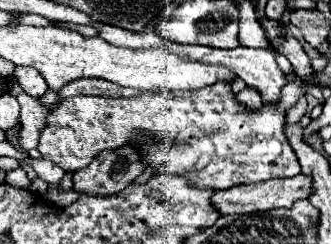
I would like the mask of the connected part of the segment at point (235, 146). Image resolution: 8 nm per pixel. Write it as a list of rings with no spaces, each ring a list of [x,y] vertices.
[[[218,82],[214,86],[178,92],[178,94],[152,90],[134,98],[102,98],[102,96],[68,98],[66,102],[58,104],[50,114],[40,134],[38,150],[42,152],[44,160],[58,164],[66,172],[76,172],[78,168],[88,166],[94,160],[94,156],[102,150],[114,150],[122,144],[134,144],[144,154],[146,166],[154,168],[154,174],[158,172],[180,174],[200,190],[204,188],[226,190],[232,186],[254,184],[270,178],[290,178],[300,172],[300,166],[298,166],[298,158],[294,158],[294,150],[290,150],[290,144],[282,134],[282,126],[284,126],[284,112],[296,104],[300,94],[304,94],[304,88],[288,82],[286,90],[282,90],[282,106],[262,106],[258,114],[250,114],[242,104],[238,104],[226,82]]]

